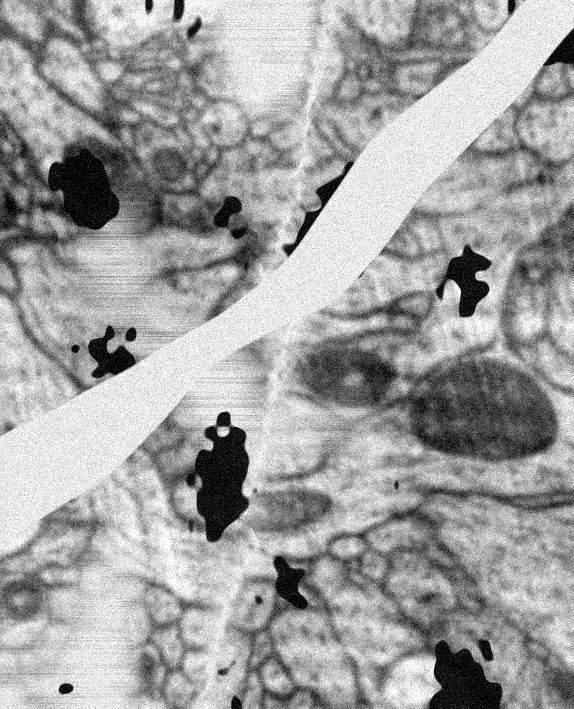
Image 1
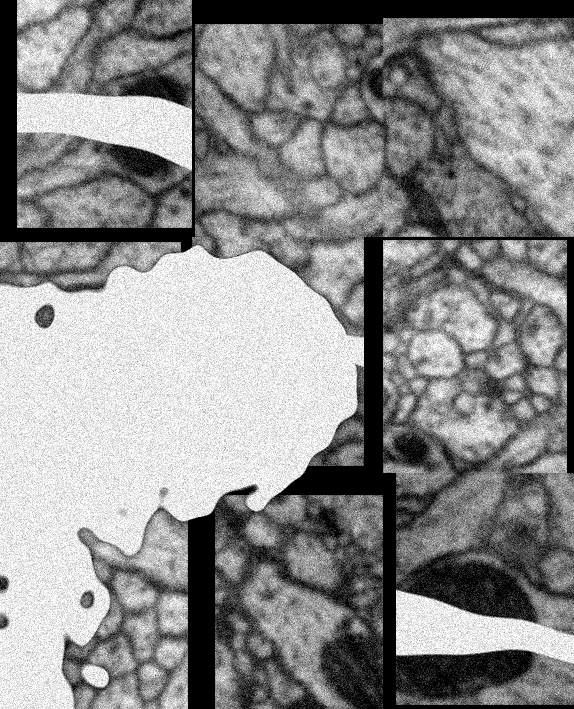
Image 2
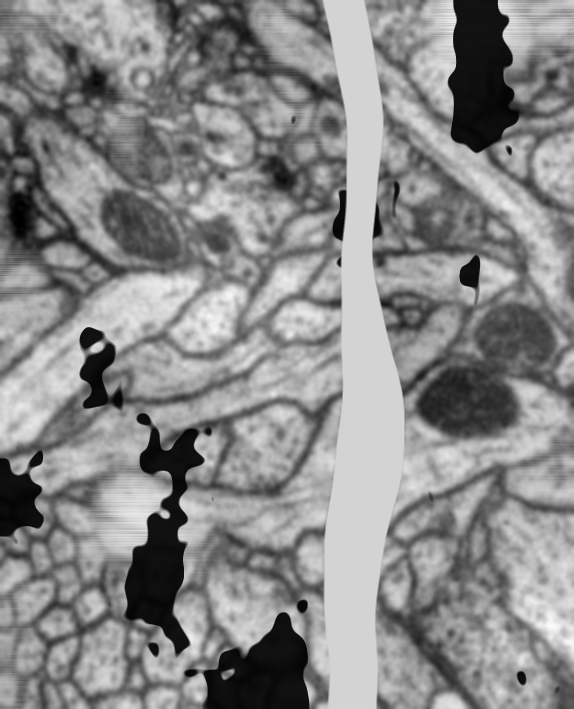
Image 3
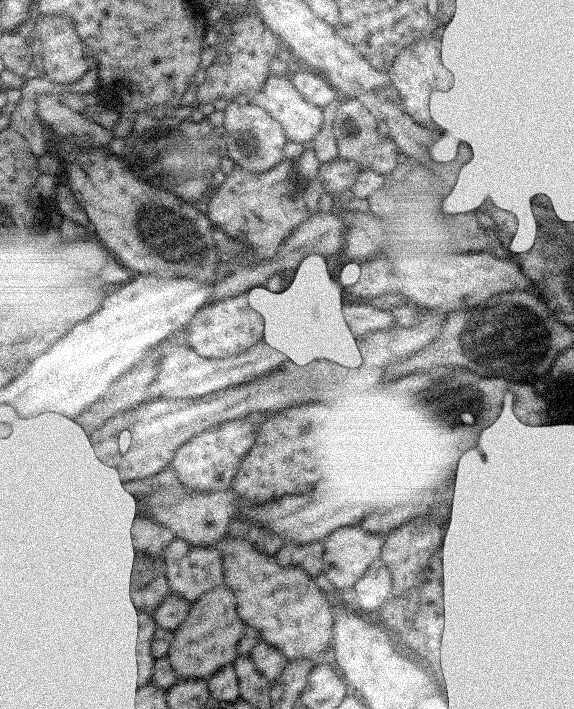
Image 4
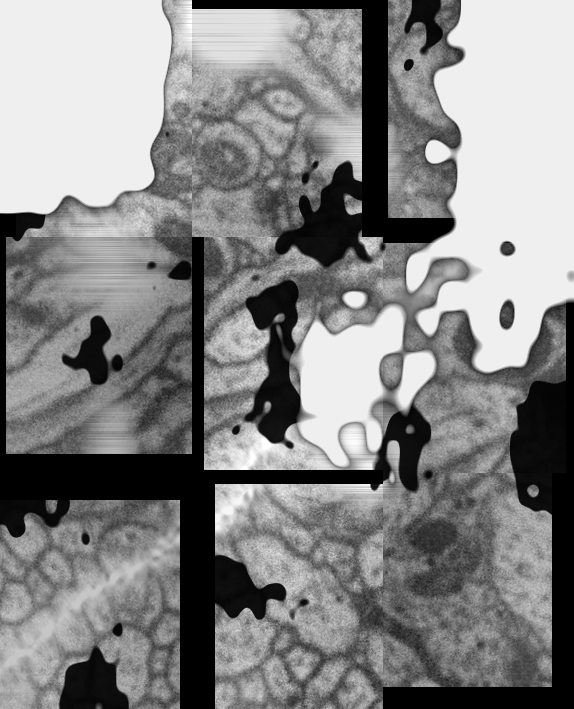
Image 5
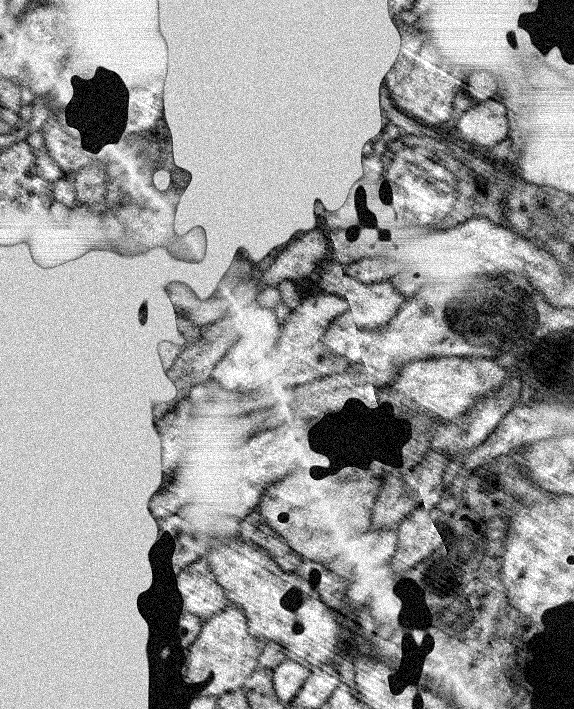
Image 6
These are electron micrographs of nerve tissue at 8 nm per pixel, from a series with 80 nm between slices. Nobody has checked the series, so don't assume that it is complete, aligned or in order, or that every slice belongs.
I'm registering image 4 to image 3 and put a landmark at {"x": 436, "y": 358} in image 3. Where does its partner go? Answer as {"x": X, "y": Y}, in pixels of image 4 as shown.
{"x": 417, "y": 358}

